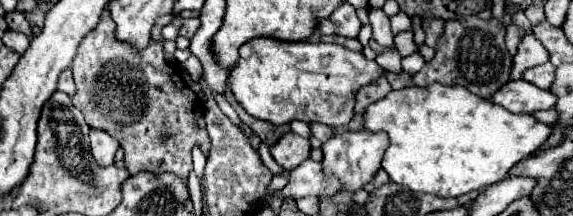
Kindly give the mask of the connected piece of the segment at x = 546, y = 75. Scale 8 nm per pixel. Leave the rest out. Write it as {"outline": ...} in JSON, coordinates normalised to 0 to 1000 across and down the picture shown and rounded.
{"outline":[[[946,292],[946,301],[925,310],[925,319],[914,329],[911,366],[932,384],[932,394],[942,403],[942,412],[960,412],[960,394],[963,394],[963,375],[967,375],[967,301]]]}

